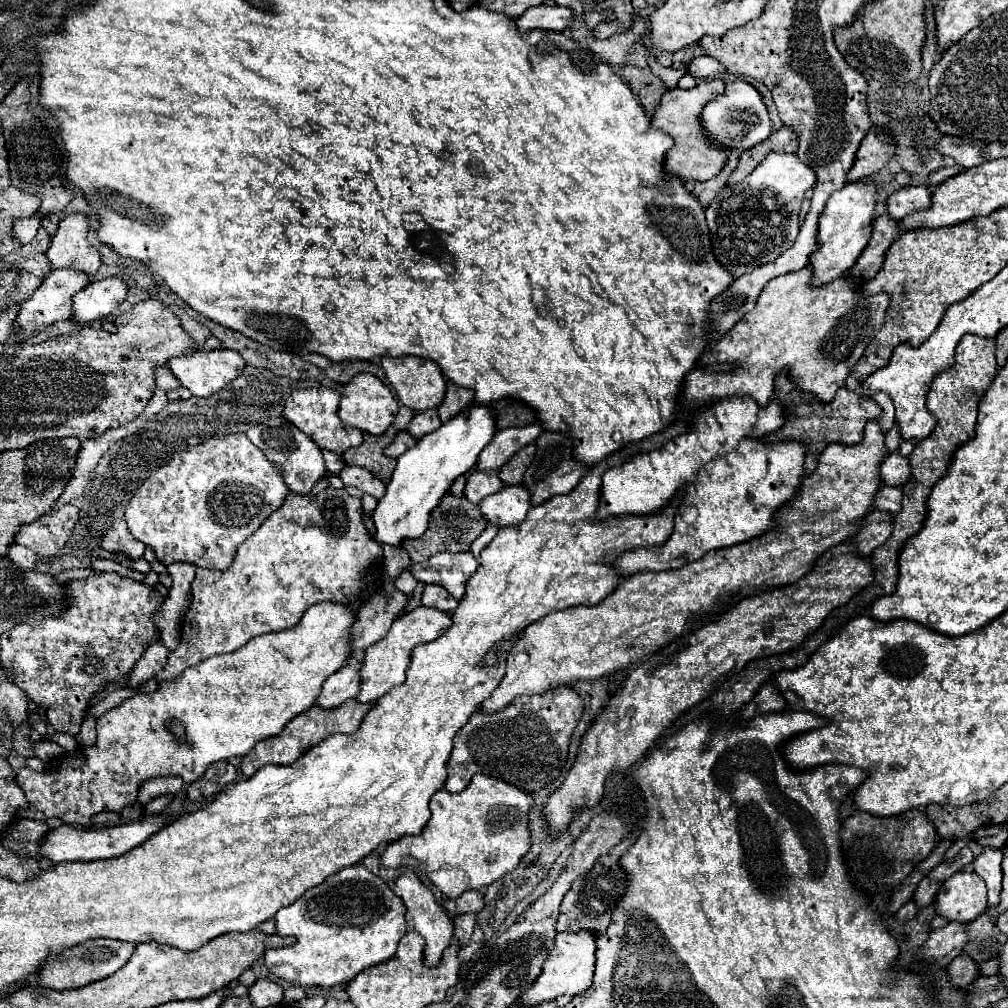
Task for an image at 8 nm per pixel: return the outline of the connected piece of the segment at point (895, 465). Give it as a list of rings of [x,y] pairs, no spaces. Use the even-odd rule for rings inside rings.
[[[894,450],[888,454],[888,458],[882,462],[882,482],[888,486],[902,486],[910,478],[910,462],[900,454],[900,450]]]

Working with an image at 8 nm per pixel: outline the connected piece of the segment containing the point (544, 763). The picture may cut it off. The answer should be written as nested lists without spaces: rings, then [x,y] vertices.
[[[556,686],[540,696],[518,696],[500,712],[490,714],[486,710],[476,710],[466,722],[466,726],[462,726],[454,736],[454,750],[448,760],[448,780],[444,788],[448,792],[462,792],[470,784],[470,778],[480,772],[510,782],[522,790],[538,792],[540,788],[552,784],[562,774],[568,758],[570,738],[582,716],[582,710],[584,710],[582,698],[568,686]]]

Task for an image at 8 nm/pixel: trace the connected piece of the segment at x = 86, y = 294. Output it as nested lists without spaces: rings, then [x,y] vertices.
[[[118,276],[90,282],[74,296],[74,318],[78,324],[102,320],[126,300],[126,294],[128,284]]]

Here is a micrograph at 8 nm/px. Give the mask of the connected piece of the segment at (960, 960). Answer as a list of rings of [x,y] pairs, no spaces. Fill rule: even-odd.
[[[962,954],[962,956],[956,956],[952,960],[952,964],[948,966],[948,976],[954,986],[970,988],[970,986],[974,986],[976,978],[980,976],[980,968],[970,956]]]

